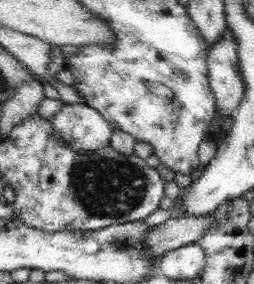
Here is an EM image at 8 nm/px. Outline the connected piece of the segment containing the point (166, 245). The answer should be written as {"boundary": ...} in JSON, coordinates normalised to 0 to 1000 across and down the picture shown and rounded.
{"boundary":[[[728,757],[728,771],[673,764],[594,799],[583,827],[571,827],[583,891],[626,919],[650,887],[744,859],[776,859],[795,827],[850,782],[846,761],[799,757],[799,768],[776,768],[764,757]]]}

